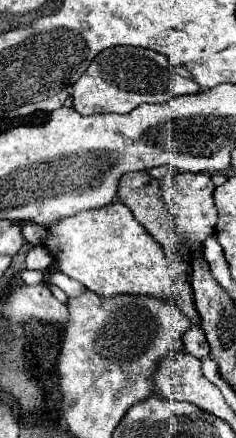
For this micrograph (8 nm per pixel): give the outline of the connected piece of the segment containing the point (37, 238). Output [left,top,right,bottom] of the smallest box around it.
[21,224,47,246]

